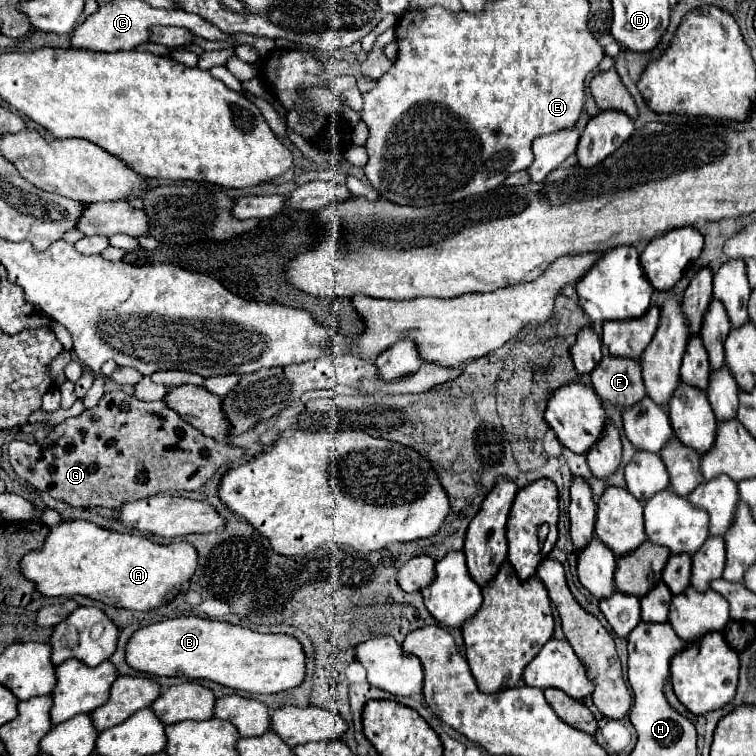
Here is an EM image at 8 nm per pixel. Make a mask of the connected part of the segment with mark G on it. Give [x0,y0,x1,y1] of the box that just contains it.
[9,391,243,509]

